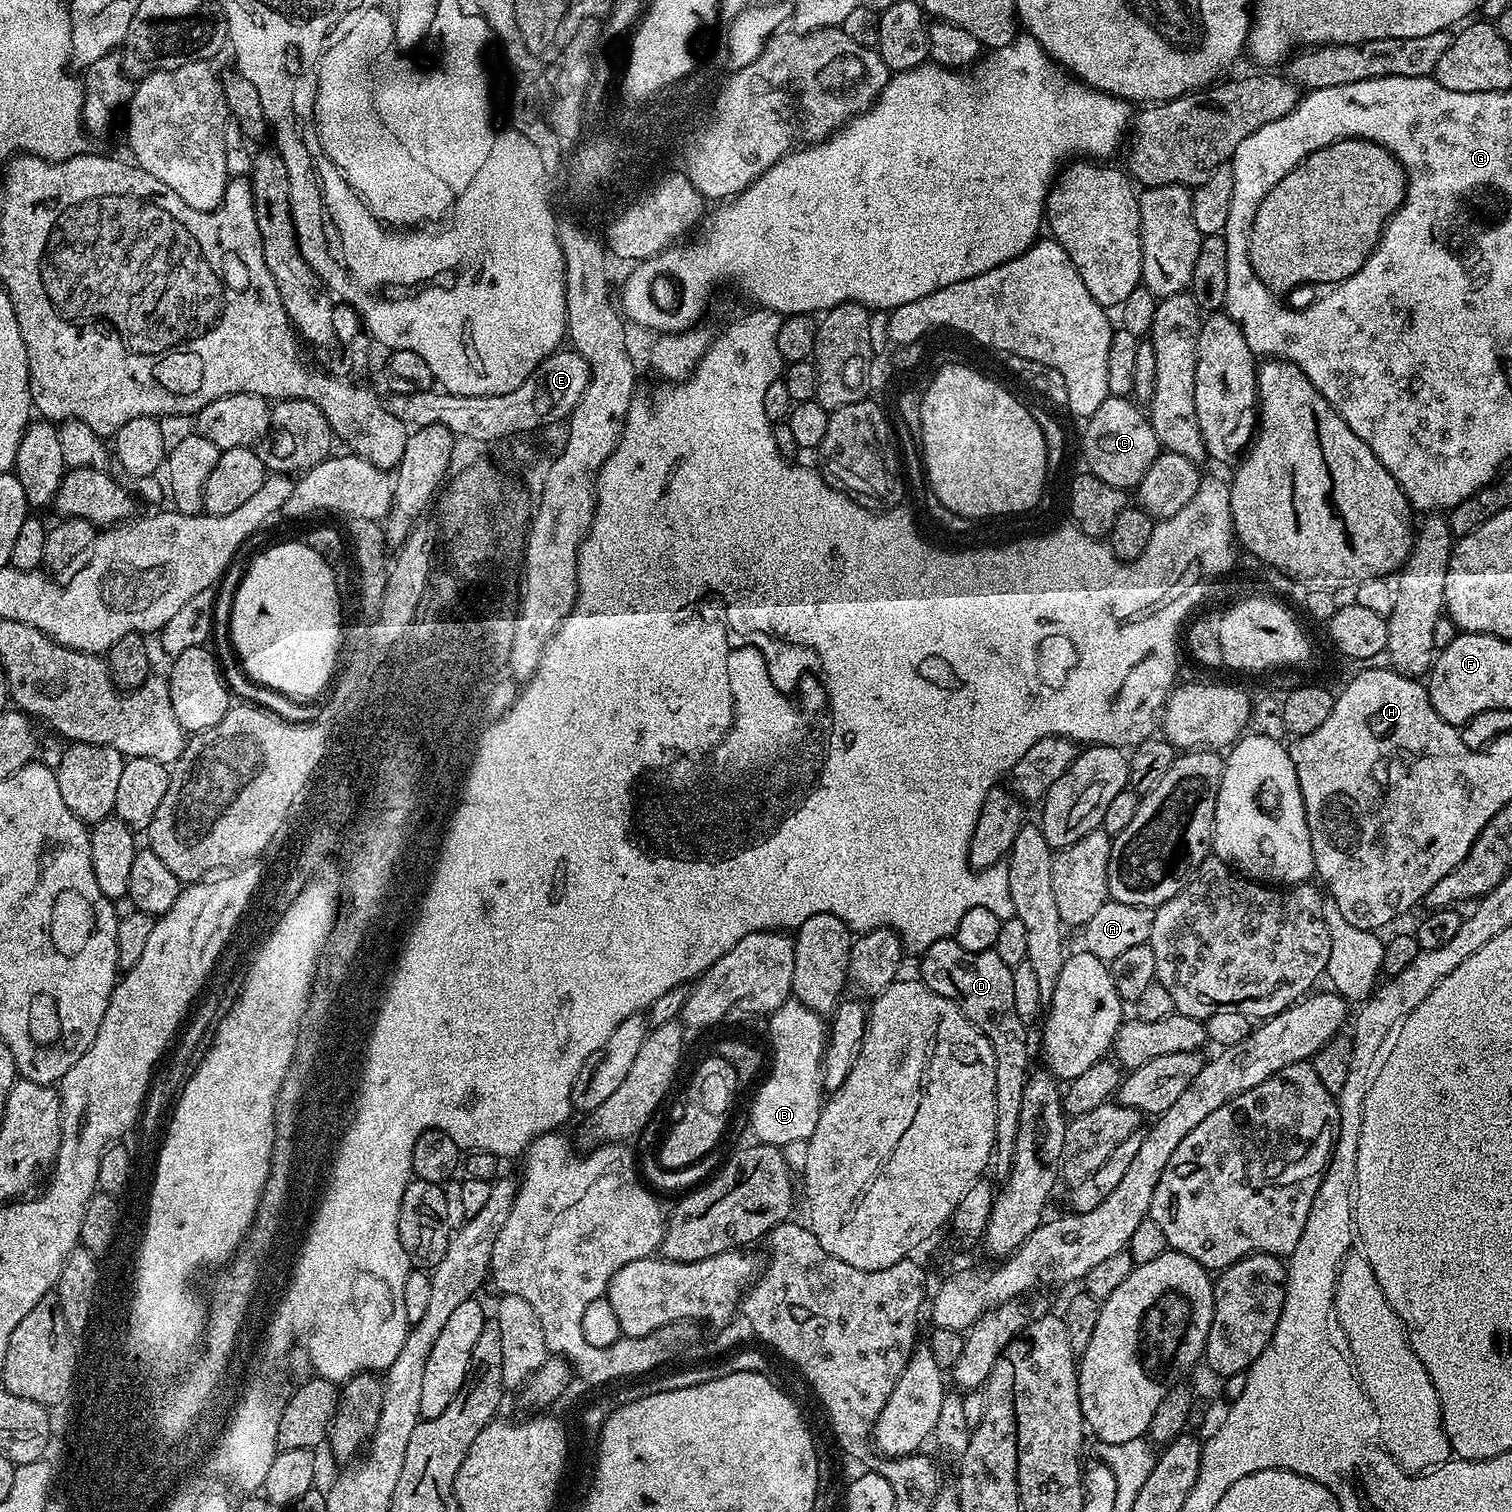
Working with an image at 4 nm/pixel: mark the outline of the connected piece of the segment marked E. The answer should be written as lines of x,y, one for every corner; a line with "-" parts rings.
564,348
549,355
524,380
522,386
514,391
508,391
506,395
460,396
433,388
430,391
419,391
415,394
391,393
385,399
385,404
390,414
410,430
415,430
422,426
440,424
446,426
453,432
453,435
461,439
464,437
476,442
496,442
502,438
514,435
515,432
532,432
536,426
542,424
554,426
569,419
575,413
578,402
581,401
583,394
585,394
591,377
592,368
586,362
586,358
582,358
573,349

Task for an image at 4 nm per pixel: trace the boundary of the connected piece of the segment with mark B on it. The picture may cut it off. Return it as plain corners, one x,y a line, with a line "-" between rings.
790,998
778,1010
771,1013
768,1024
768,1036
772,1039
772,1056
770,1052
770,1068
772,1073
763,1077
764,1085
756,1092
752,1100
752,1132
762,1144
783,1146
790,1142
808,1140
814,1134
814,1126
818,1126
820,1109
826,1099
824,1091
824,1050
826,1047
826,1024
821,1013
810,1010
802,1001

